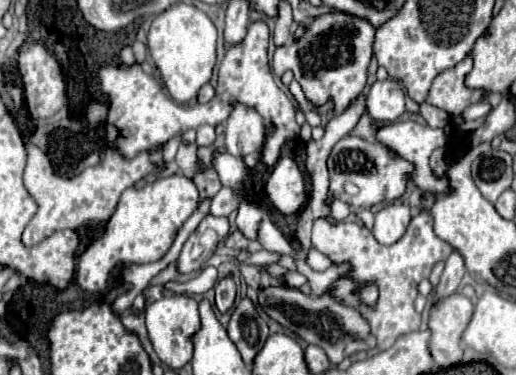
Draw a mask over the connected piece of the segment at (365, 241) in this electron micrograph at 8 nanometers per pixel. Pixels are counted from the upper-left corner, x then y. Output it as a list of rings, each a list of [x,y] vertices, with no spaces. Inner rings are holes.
[[[429,210],[417,212],[411,218],[407,232],[401,236],[401,240],[397,240],[391,246],[379,244],[363,224],[339,222],[337,226],[333,226],[327,220],[319,218],[313,224],[313,246],[325,256],[329,256],[331,262],[335,264],[349,262],[353,266],[353,272],[349,272],[345,278],[339,278],[335,282],[331,296],[341,304],[357,308],[367,318],[373,336],[379,338],[379,344],[395,344],[399,336],[419,330],[421,314],[417,314],[413,306],[419,294],[417,286],[423,278],[431,274],[431,268],[437,262],[445,262],[453,252],[453,248],[445,240],[437,238],[437,234],[433,232],[433,216]],[[369,282],[379,284],[379,300],[373,308],[363,306],[359,302],[359,296],[353,292],[355,288]]]

